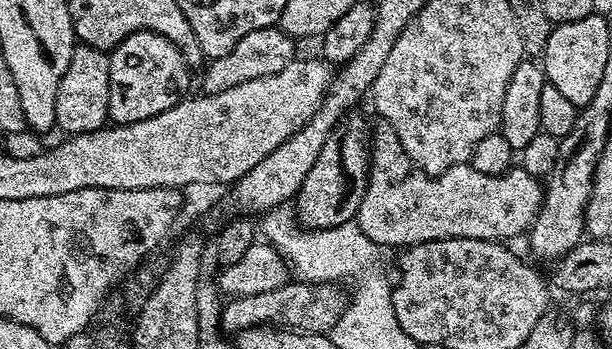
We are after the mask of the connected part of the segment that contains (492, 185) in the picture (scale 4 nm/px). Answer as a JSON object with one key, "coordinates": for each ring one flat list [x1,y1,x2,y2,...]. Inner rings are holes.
{"coordinates":[[377,121,377,126,370,130,370,165,368,167,368,187,362,196,362,204,358,208,354,219,357,226,362,228,362,232,366,232,366,236,370,236,370,240,377,248,384,246,396,246,395,248,407,248,417,246,423,242,437,242,438,240,446,240,447,238,469,238,470,240,486,240,487,242,504,242,508,238,516,238,525,233,531,227,536,214,540,211,540,206,544,203,544,186,541,179,530,176,525,170,513,168,499,174,498,176,485,176,483,172,474,172,474,168,470,165,455,166,446,172,435,176,416,176,420,178,408,178,408,173,413,173,414,167,411,160,406,156,406,152,402,148,402,144,398,140,398,132,394,132,394,128,390,128,390,124,386,121]]}

